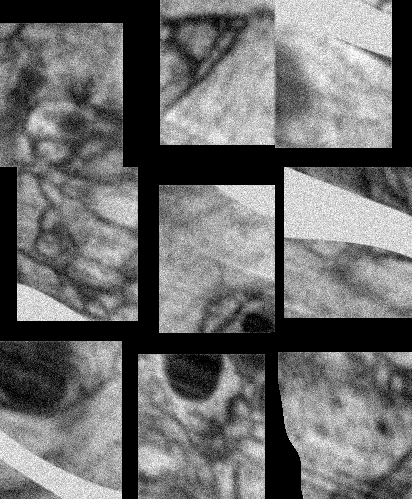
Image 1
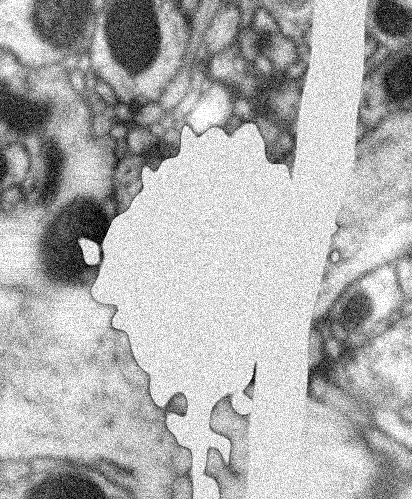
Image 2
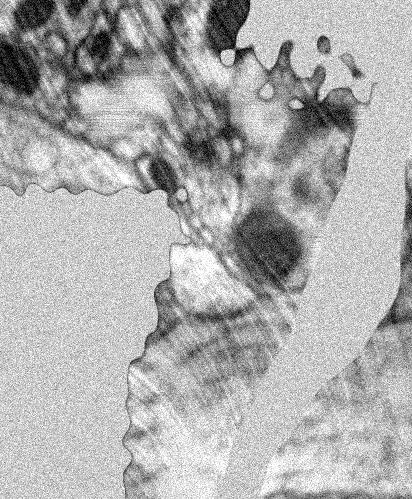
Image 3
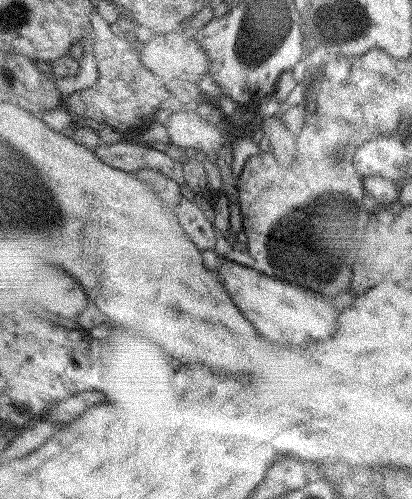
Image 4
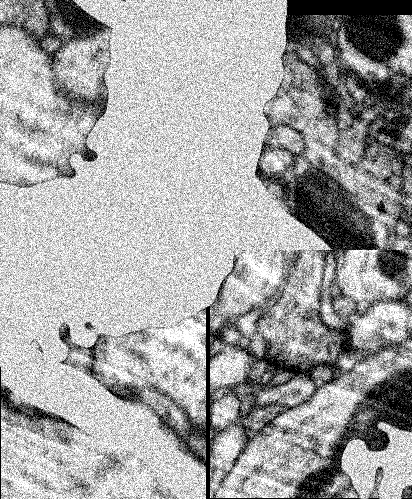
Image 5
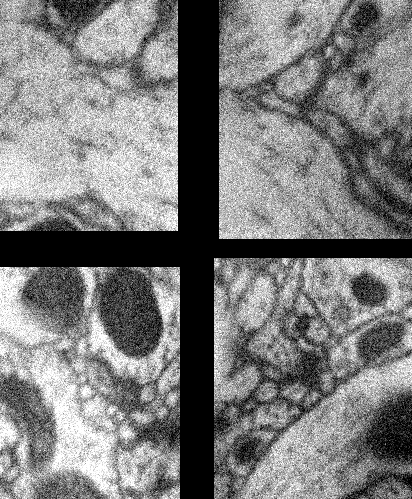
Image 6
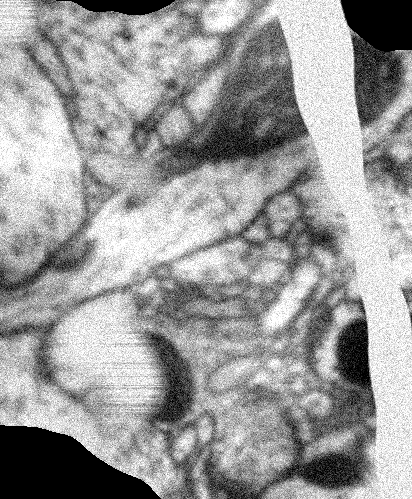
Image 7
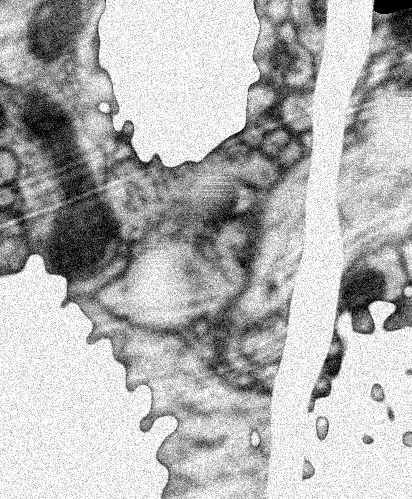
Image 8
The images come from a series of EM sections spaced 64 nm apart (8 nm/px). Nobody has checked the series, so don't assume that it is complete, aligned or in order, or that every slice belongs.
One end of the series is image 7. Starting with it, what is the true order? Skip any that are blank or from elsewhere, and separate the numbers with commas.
7, 5, 4, 1, 6, 2, 3, 8

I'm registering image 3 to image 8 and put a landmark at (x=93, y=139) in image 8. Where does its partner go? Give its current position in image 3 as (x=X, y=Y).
(x=250, y=143)

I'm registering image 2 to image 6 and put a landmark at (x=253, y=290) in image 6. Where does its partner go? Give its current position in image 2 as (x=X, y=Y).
(x=215, y=17)

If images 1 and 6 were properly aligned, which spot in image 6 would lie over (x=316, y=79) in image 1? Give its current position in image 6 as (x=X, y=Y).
(x=334, y=443)

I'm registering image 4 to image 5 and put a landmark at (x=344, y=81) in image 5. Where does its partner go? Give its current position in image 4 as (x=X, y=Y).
(x=296, y=83)

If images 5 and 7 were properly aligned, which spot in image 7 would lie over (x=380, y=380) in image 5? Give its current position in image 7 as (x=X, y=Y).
(x=365, y=124)

